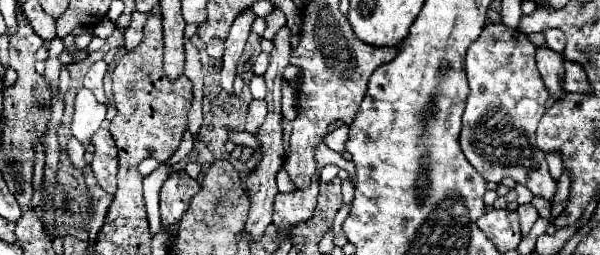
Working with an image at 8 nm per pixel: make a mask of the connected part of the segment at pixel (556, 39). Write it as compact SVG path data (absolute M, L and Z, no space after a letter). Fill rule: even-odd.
M547 28L547 30L543 30L543 34L545 34L545 40L547 40L547 46L549 46L551 50L555 50L555 52L561 54L561 50L563 50L563 46L565 46L565 36L563 36L563 32L557 30L557 28Z

